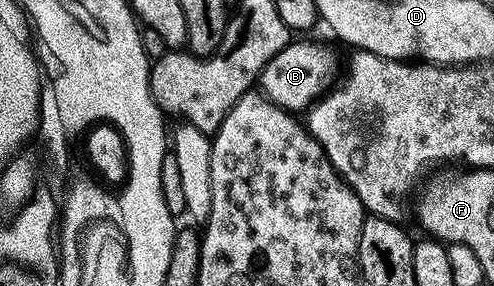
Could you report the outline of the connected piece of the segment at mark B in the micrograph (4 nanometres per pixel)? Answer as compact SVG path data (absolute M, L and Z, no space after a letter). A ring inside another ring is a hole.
M299 37L281 49L259 75L262 94L279 107L292 113L306 112L316 99L323 98L341 75L341 59L323 43L314 43L311 37ZM299 39L299 40L298 40Z

